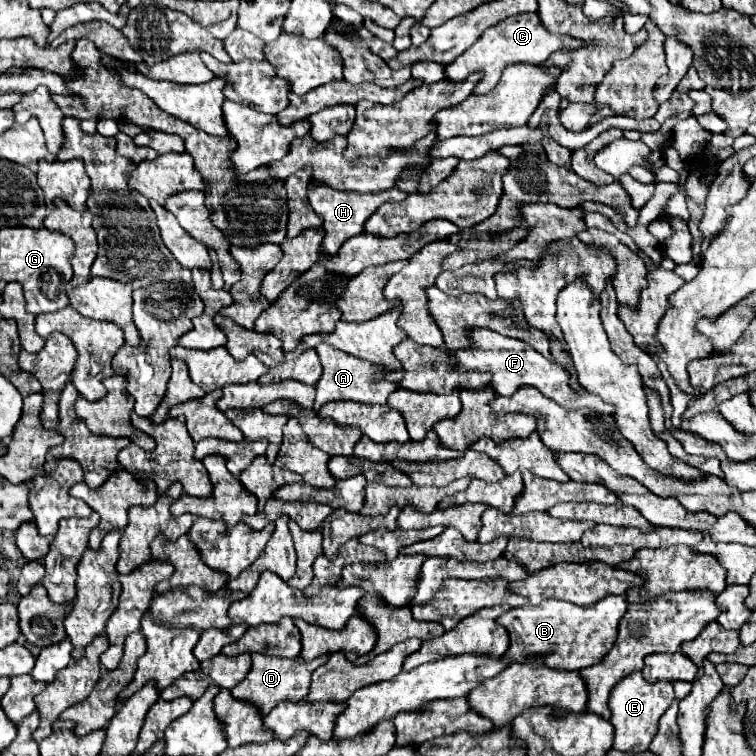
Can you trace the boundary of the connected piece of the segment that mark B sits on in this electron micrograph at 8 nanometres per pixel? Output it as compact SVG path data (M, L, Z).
M607 596L591 608L581 608L561 600L545 600L539 606L513 608L497 618L509 632L509 650L503 654L505 664L529 662L541 658L547 668L553 670L581 670L597 664L615 644L617 626L625 614L625 596Z

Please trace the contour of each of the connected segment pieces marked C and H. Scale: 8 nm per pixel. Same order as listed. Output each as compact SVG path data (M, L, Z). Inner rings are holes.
M517 14L517 16L511 16L509 20L503 20L501 24L493 26L493 28L487 28L483 34L481 34L481 40L477 40L477 44L473 44L473 48L469 48L469 52L465 52L465 56L457 56L457 60L453 60L453 64L447 64L445 66L445 80L449 82L461 82L465 80L465 76L469 74L475 74L475 72L481 72L483 78L481 82L473 88L473 94L485 94L489 92L501 78L503 70L509 66L509 64L529 64L529 62L535 62L535 64L541 64L543 60L547 60L549 54L561 50L561 48L579 48L583 42L577 40L577 38L571 38L571 36L559 36L559 34L549 34L539 16L537 14Z
M319 186L315 188L313 192L309 192L309 202L311 202L311 208L317 212L317 216L321 216L323 220L323 230L325 230L325 236L323 236L323 242L321 242L321 254L323 256L335 256L337 254L337 248L341 248L341 244L357 234L363 232L363 224L365 220L383 204L383 202L401 202L407 194L397 190L397 188L391 188L389 192L379 192L379 194L355 194L355 192L337 192L337 190L331 190L327 186Z

